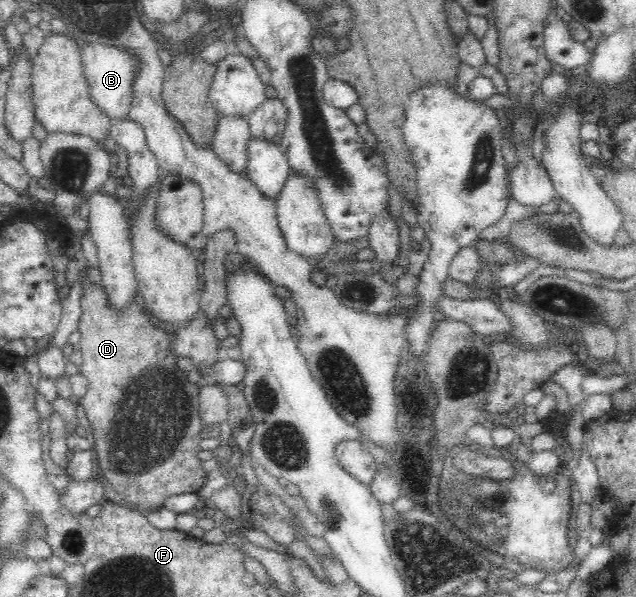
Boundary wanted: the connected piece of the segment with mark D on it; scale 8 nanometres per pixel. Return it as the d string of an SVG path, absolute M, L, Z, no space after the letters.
M90 282L85 283L85 295L81 299L81 308L83 314L80 318L78 326L81 332L80 352L82 353L81 365L79 373L83 374L88 381L87 393L80 398L79 403L84 407L84 411L89 420L89 424L93 429L95 438L94 442L94 461L100 467L99 474L102 479L108 484L110 489L114 489L117 493L117 498L126 504L136 508L137 511L148 513L157 511L164 505L164 501L171 495L179 495L182 493L197 492L198 489L208 481L207 474L203 470L201 460L197 458L197 452L200 450L201 443L201 428L205 427L199 415L199 400L198 393L200 384L193 384L187 380L187 373L182 373L176 367L177 357L170 353L170 344L173 341L174 335L169 335L168 330L162 328L148 316L144 310L135 303L129 305L127 311L116 313L109 305L106 294L101 285L91 285Z

